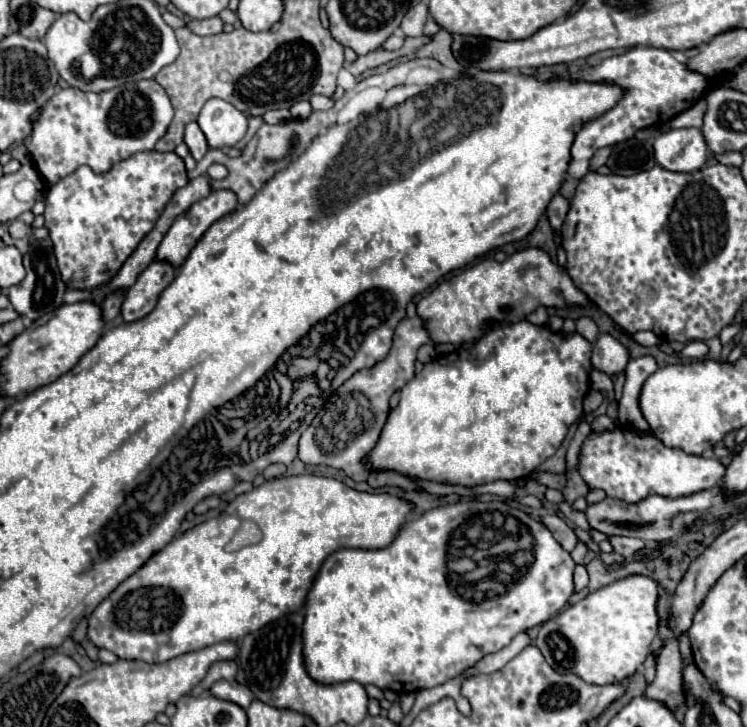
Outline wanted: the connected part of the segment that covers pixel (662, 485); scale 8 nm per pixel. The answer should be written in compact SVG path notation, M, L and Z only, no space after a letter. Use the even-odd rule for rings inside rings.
M627 427L589 433L581 451L581 477L591 489L603 489L609 497L637 503L639 499L657 493L663 497L685 497L697 491L711 489L725 477L725 465L717 457L687 455L679 449L667 449L657 437L639 437Z

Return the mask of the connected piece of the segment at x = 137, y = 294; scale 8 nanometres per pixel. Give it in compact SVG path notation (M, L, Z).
M153 261L139 275L137 283L125 291L125 299L121 305L123 321L133 323L149 315L155 309L161 291L171 283L173 277L175 277L175 267L163 261Z

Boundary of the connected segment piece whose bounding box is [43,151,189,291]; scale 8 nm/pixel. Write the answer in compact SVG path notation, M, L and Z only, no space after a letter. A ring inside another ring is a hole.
M145 151L115 163L105 175L79 167L45 195L45 227L55 247L59 271L69 289L95 289L107 283L151 231L173 193L187 183L183 159L175 153Z

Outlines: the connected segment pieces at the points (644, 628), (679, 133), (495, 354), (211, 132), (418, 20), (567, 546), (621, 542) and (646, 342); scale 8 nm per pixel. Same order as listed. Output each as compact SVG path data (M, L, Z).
M645 575L617 579L543 623L535 647L559 673L579 675L593 685L623 683L643 665L657 637L657 597L659 585Z
M669 129L653 143L655 161L667 171L691 173L705 165L707 145L699 129Z
M527 321L523 323L515 323L515 325L499 325L499 327L491 327L487 331L487 335L483 335L475 347L471 349L457 349L445 357L433 359L429 361L423 371L419 375L415 375L403 389L401 389L401 399L399 405L389 413L389 419L381 431L381 437L377 441L377 445L371 449L371 453L365 457L365 463L371 465L371 471L397 471L405 477L415 477L415 479L423 479L423 481L437 481L437 483L447 483L447 485L485 485L485 483L493 483L497 479L519 479L519 477L527 477L531 471L535 471L545 459L549 459L557 447L561 445L563 437L567 435L569 427L579 419L581 415L581 405L583 405L583 397L589 391L589 371L591 367L591 349L593 345L589 341L585 341L581 335L573 335L573 337L563 337L563 335L555 335L549 333L549 329L545 327L535 327Z
M209 99L197 119L209 147L225 149L233 147L247 133L247 117L223 99Z
M419 3L415 7L411 7L407 11L407 15L401 21L401 31L407 37L421 37L423 35L423 27L425 27L425 19L427 19L427 5Z
M555 513L551 515L543 515L541 517L541 521L547 525L547 529L555 535L555 539L561 543L561 547L565 549L565 551L573 551L575 549L575 545L577 545L577 535L575 535L575 531L561 519L561 517L557 517Z
M609 537L613 543L615 553L623 555L625 559L633 559L633 555L641 549L645 549L645 543L641 539L633 539L633 537Z
M639 331L639 333L631 333L629 335L633 341L637 341L639 345L643 345L643 347L655 347L655 345L659 345L661 343L661 339L655 335L655 333L651 333L651 331Z

